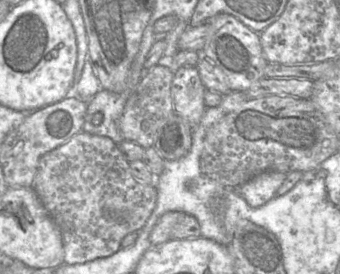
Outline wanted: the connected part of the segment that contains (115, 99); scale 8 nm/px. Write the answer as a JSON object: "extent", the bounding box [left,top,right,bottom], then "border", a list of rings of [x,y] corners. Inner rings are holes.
{"extent":[82,89,129,145],"border":[[[100,89],[95,96],[88,100],[82,131],[109,137],[117,145],[121,143],[124,138],[119,128],[119,122],[128,97],[129,93],[115,93]],[[94,113],[102,114],[102,122],[95,126],[92,124]]]}

